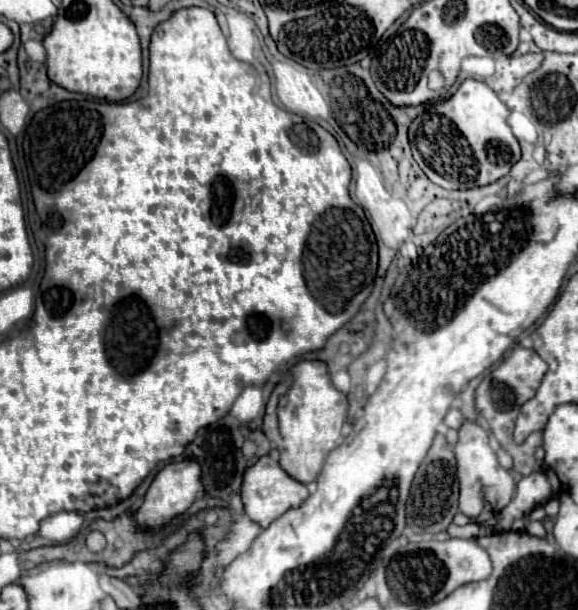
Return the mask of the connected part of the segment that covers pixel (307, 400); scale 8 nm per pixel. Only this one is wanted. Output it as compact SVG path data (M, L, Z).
M299 361L295 365L293 387L279 399L277 411L279 431L283 437L279 463L289 477L305 485L317 479L327 453L341 441L341 427L347 421L347 407L347 397L333 387L321 361Z

